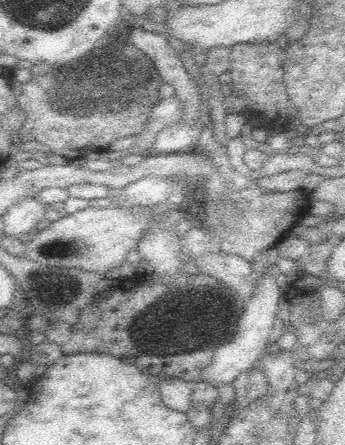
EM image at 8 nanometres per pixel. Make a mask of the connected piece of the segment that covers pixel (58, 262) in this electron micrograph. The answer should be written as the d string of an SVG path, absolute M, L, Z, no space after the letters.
M86 208L64 216L52 222L42 232L34 232L34 236L27 236L22 240L23 256L30 260L37 260L44 266L81 268L85 271L94 271L110 276L114 274L122 263L135 255L138 240L142 238L146 228L146 218L124 212L120 208Z

